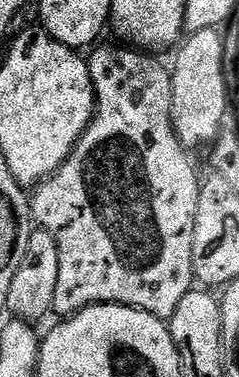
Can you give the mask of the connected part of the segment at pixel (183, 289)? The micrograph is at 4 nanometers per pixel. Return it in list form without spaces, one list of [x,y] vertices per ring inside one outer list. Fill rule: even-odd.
[[[98,44],[92,50],[93,54],[88,54],[87,60],[89,62],[89,74],[91,75],[91,83],[93,84],[93,93],[97,96],[97,108],[93,122],[85,129],[85,133],[77,141],[77,147],[74,149],[72,155],[65,160],[59,168],[53,172],[52,177],[48,177],[46,181],[42,181],[40,185],[36,186],[31,193],[31,204],[33,206],[33,220],[40,228],[45,229],[55,239],[55,243],[59,247],[59,283],[55,287],[55,303],[53,304],[53,313],[58,318],[64,319],[72,317],[74,313],[85,309],[88,305],[126,305],[127,307],[135,307],[147,311],[151,315],[168,319],[175,315],[175,307],[179,307],[179,303],[183,299],[183,295],[187,295],[195,287],[195,278],[193,275],[193,236],[195,235],[195,215],[199,211],[199,195],[201,194],[201,187],[203,184],[202,178],[197,178],[197,169],[193,166],[193,161],[188,157],[187,146],[177,138],[177,132],[173,126],[173,116],[171,115],[171,99],[173,98],[173,74],[168,68],[165,69],[157,62],[156,56],[150,55],[144,51],[138,51],[132,47],[122,47],[117,45],[101,45]]]

